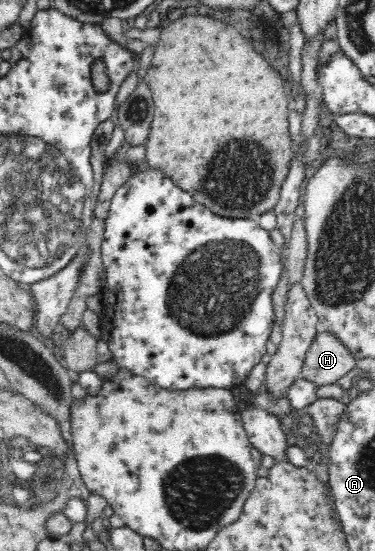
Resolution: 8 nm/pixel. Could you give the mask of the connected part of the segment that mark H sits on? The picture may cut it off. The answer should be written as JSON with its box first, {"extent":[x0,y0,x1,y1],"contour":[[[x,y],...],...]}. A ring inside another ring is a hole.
{"extent":[302,327,356,387],"contour":[[[319,327],[305,353],[302,377],[313,380],[319,387],[335,384],[356,365],[355,355],[342,338]]]}

